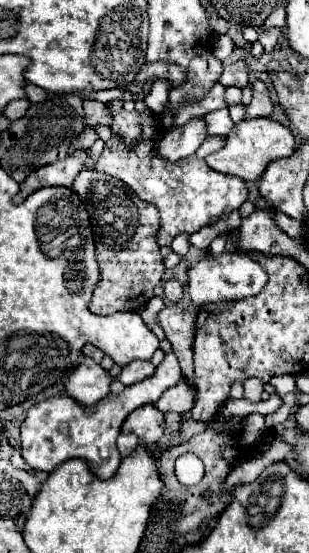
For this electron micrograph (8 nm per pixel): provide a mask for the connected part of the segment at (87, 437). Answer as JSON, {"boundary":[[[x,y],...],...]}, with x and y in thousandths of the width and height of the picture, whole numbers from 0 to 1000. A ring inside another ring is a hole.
{"boundary":[[[550,638],[505,664],[505,675],[492,682],[479,682],[453,693],[414,696],[388,714],[350,714],[285,740],[272,732],[246,729],[227,714],[175,714],[149,725],[129,725],[91,743],[91,750],[71,765],[71,826],[84,830],[84,837],[104,848],[149,852],[149,855],[162,855],[175,844],[188,844],[194,837],[207,837],[233,826],[259,826],[291,837],[291,848],[324,866],[350,866],[350,863],[362,863],[362,855],[375,855],[375,848],[395,834],[388,816],[375,812],[375,790],[382,790],[382,776],[395,772],[401,758],[440,736],[511,725],[518,714],[537,703],[563,700],[583,685],[589,685],[589,678],[583,678],[576,649],[563,638]]]}

